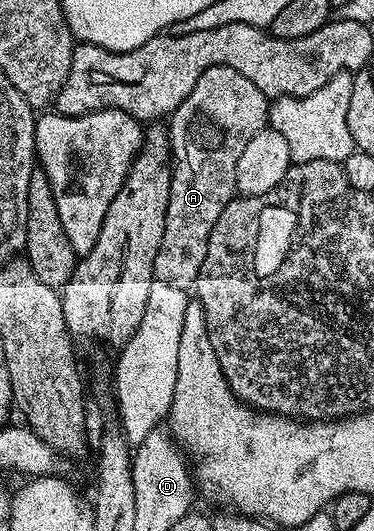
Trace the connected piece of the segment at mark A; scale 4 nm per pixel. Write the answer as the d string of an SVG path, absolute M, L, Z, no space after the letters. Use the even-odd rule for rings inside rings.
M216 66L207 68L203 76L199 76L199 84L179 104L179 108L167 122L169 131L169 148L173 163L171 176L171 200L167 200L167 220L163 224L163 240L159 244L159 252L155 256L153 276L163 284L175 284L175 288L188 291L196 283L199 272L203 268L203 256L207 256L207 240L211 240L211 228L215 228L215 220L227 208L227 204L237 194L235 168L239 164L239 156L243 148L247 148L251 136L266 129L269 120L271 102L266 98L247 76L243 76L235 68Z

